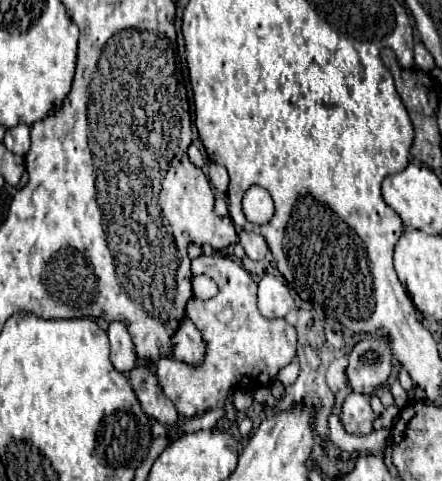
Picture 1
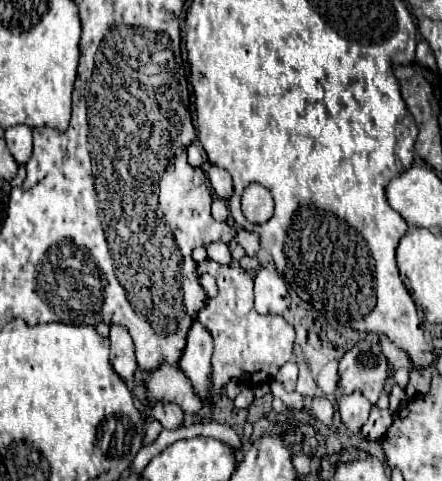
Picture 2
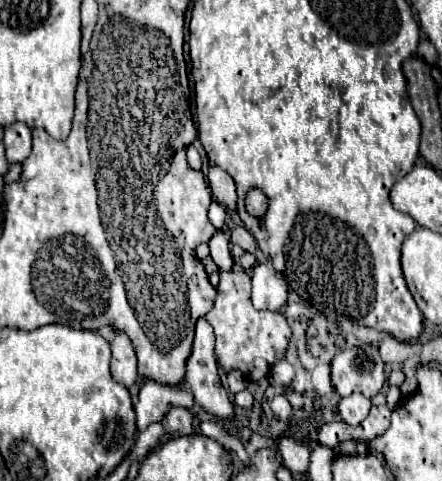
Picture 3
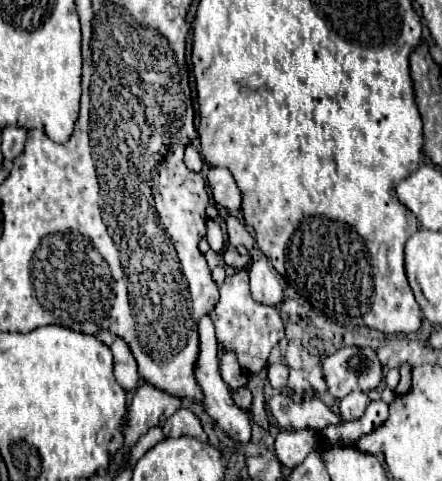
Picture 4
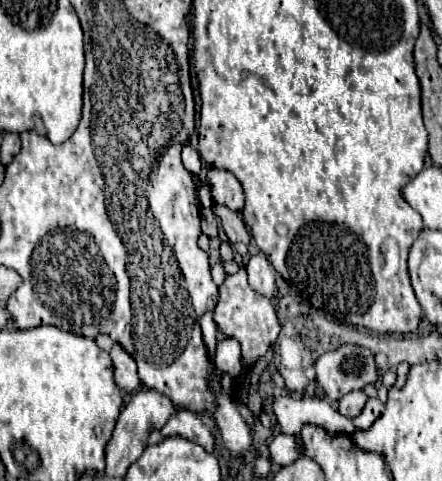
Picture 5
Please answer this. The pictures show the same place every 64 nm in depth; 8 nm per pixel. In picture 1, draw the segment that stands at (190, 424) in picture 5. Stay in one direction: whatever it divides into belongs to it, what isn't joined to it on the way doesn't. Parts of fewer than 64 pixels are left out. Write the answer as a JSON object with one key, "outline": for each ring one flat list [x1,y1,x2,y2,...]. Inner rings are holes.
{"outline":[[140,364,130,372,130,382,136,392,136,398,146,412,146,416,162,422,164,426,172,428,178,420,176,406,160,392,160,386,156,384,156,376,150,370,150,366]]}

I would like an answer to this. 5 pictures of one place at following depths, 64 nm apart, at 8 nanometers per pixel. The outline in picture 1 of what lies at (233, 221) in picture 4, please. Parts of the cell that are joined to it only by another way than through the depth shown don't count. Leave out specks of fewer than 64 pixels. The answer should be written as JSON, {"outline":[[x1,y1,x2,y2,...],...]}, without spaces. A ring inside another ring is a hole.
{"outline":[[240,230,240,234,238,234,238,242,244,246,246,256,248,256,250,260,262,260,264,254,268,252,266,240,264,240,260,234,256,234,256,232]]}

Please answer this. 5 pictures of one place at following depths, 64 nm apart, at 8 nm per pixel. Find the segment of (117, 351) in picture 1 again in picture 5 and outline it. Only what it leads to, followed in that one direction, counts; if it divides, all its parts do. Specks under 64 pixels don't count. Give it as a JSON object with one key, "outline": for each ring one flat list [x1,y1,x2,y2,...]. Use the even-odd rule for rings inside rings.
{"outline":[[114,344,110,358,114,362,114,380,120,390,134,392,140,386,140,378,136,374,136,362,132,360,132,356,128,356,124,348,120,348,120,344]]}

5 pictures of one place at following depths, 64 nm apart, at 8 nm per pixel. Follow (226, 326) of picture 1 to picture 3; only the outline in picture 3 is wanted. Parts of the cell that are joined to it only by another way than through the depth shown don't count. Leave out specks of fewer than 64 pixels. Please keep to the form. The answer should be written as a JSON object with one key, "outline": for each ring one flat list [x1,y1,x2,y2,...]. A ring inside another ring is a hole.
{"outline":[[242,268,232,272,220,272,218,296,214,308,204,316,216,334,216,360,230,372,232,368,242,370,248,380,260,380,268,376,278,356,284,356,292,330,286,324,286,318,280,312,256,310,250,300,250,276],[146,380,134,404,138,432,148,428,152,422,160,422,170,408,192,408,192,404,192,394,184,386,164,386,154,380]]}

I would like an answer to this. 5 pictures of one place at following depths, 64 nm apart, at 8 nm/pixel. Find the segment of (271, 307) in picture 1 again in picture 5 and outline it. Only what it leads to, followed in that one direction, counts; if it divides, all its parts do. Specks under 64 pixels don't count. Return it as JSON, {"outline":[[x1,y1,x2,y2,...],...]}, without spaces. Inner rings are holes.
{"outline":[[254,254,250,256,248,264,246,264,246,272,248,272,248,282,250,286,260,292,262,296,272,298,276,292,276,282,274,282,274,268,270,264,270,260,264,254]]}

